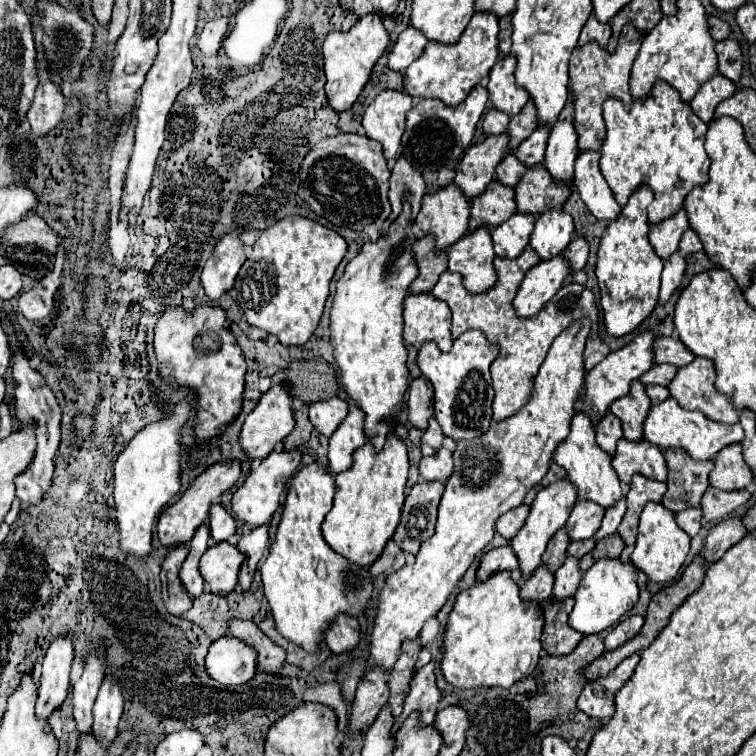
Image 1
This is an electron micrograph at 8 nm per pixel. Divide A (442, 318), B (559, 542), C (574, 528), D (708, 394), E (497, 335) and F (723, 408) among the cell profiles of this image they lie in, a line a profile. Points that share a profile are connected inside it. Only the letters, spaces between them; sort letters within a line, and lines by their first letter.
A
B
C
D F
E

